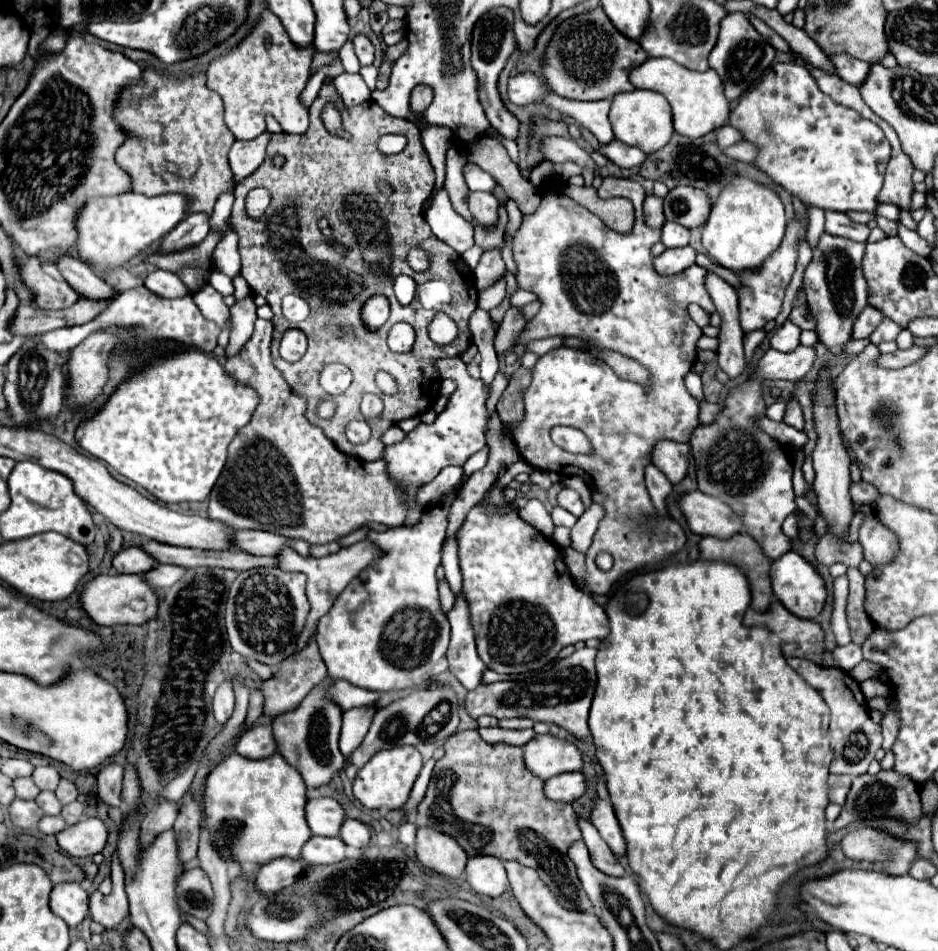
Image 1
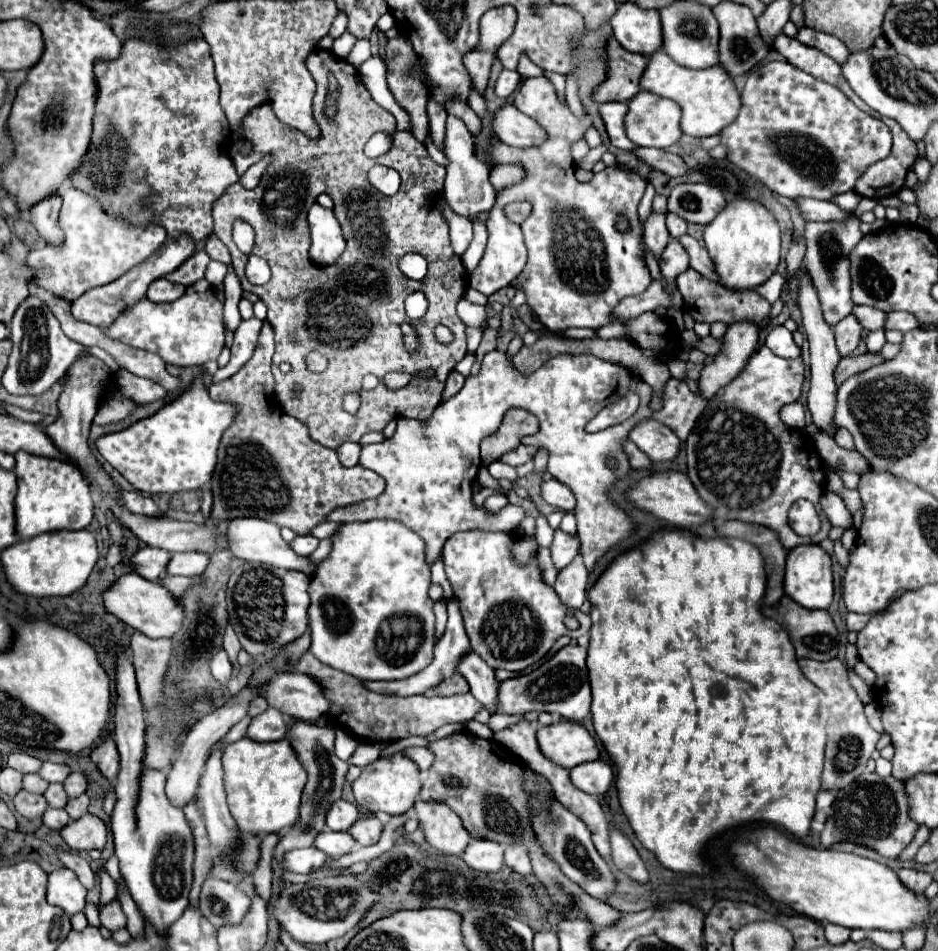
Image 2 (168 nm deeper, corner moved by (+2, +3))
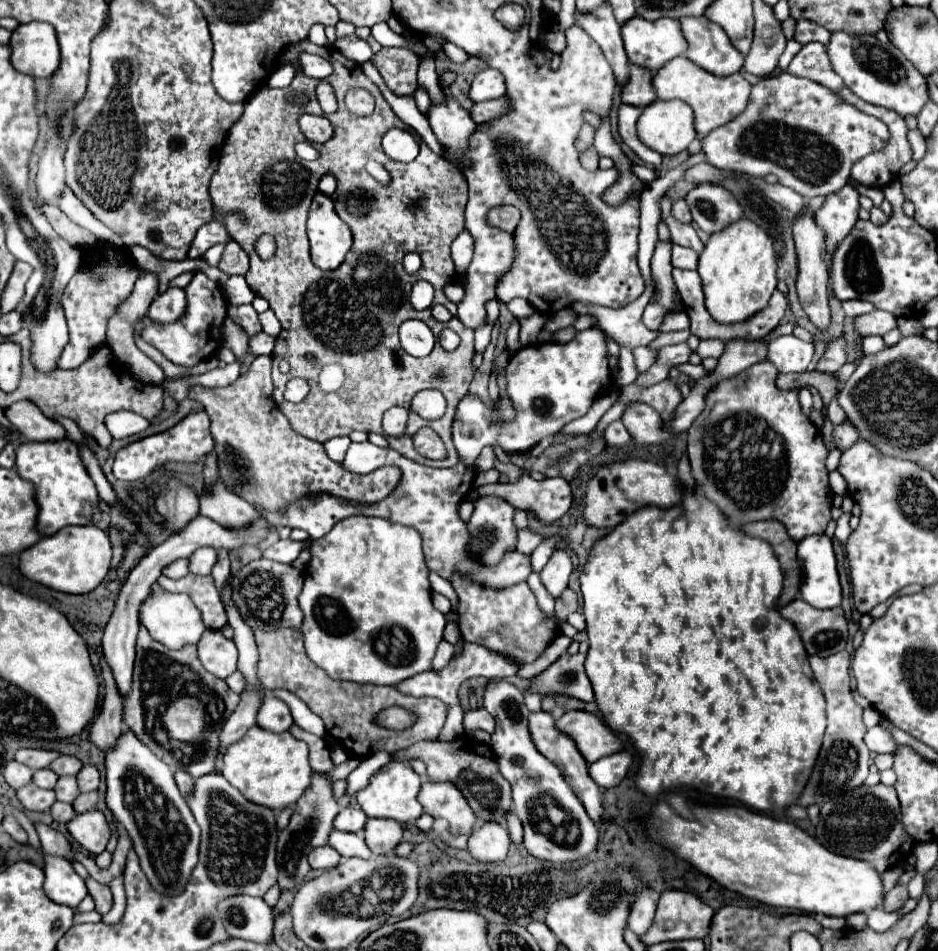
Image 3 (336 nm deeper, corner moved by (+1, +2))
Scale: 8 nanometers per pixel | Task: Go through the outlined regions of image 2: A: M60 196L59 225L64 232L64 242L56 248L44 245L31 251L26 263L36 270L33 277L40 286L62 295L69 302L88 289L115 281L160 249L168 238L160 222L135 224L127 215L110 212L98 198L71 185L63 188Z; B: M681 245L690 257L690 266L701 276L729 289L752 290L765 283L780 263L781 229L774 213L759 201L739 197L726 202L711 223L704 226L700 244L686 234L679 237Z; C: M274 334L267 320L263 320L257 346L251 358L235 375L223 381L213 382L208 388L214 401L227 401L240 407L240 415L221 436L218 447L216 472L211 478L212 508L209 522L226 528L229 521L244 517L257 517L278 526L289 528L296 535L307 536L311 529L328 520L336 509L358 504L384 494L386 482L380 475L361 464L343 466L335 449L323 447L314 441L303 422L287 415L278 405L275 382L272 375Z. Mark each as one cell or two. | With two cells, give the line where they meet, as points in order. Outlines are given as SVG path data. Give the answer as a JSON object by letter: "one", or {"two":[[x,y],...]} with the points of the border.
{"A":"one","B":{"two":[[703,244],[714,265],[714,270],[718,275],[720,284]]},"C":"one"}

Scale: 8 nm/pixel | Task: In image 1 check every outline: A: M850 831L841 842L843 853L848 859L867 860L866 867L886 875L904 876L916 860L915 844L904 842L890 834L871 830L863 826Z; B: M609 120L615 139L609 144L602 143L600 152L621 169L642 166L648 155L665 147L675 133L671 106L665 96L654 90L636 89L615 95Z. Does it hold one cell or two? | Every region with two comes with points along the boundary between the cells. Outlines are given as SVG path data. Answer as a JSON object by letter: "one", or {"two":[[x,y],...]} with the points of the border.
{"A":"one","B":{"two":[[615,139],[639,147],[648,154]]}}

